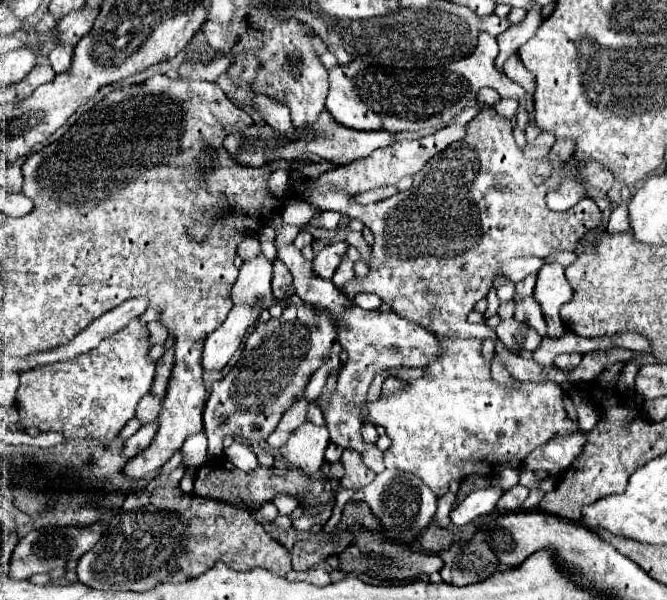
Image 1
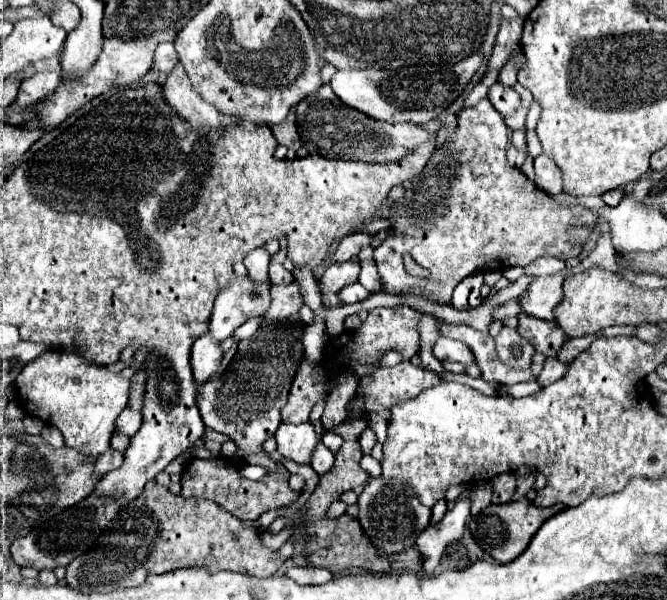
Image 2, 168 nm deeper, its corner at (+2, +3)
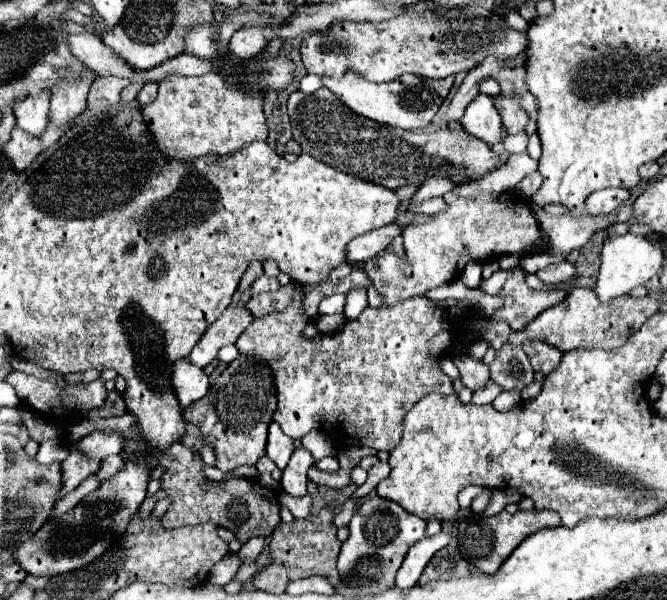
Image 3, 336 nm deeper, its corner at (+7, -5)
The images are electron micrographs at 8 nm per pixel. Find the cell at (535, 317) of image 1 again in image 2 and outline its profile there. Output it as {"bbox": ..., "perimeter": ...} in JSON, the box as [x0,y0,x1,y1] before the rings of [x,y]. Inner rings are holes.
{"bbox":[518,313,564,357],"perimeter":[[[526,313],[518,315],[518,331],[522,337],[526,337],[536,351],[544,353],[546,357],[554,355],[556,349],[564,343],[564,331],[550,321],[530,317]]]}

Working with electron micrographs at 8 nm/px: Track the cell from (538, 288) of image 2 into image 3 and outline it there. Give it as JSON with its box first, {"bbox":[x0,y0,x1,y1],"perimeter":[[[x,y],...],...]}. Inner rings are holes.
{"bbox":[491,273,565,331],"perimeter":[[[515,273],[505,281],[499,295],[505,299],[503,307],[499,307],[491,319],[505,321],[513,331],[521,331],[531,319],[535,319],[545,309],[559,305],[565,299],[563,291],[535,291],[525,283],[523,273]]]}

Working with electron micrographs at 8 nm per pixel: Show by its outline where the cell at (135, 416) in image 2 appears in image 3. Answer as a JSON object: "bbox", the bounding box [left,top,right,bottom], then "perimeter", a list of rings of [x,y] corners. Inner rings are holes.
{"bbox":[77,431,121,459],"perimeter":[[[95,431],[83,437],[77,447],[89,459],[105,459],[121,453],[121,435],[115,435],[113,431]]]}

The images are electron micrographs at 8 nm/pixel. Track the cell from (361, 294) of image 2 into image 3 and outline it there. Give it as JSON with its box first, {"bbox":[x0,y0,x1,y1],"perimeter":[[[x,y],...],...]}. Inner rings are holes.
{"bbox":[319,295,345,315],"perimeter":[[[331,295],[325,297],[319,305],[319,315],[333,315],[333,313],[343,313],[345,305],[345,295]]]}

